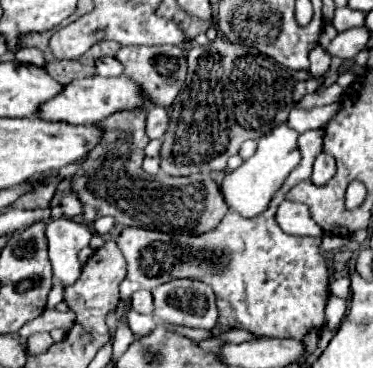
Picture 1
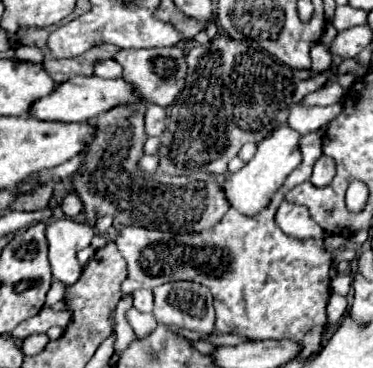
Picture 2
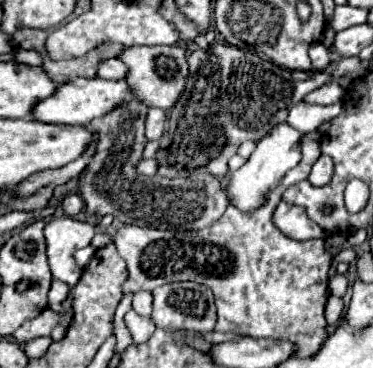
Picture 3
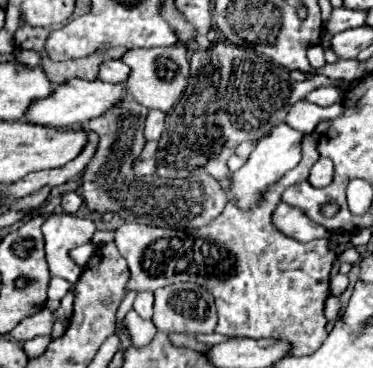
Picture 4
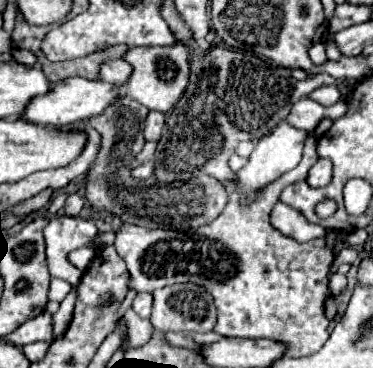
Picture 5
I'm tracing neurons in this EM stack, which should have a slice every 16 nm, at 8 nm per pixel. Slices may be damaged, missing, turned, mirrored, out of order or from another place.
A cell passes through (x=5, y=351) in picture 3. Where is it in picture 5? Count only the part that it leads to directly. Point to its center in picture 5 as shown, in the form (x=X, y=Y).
(x=10, y=359)

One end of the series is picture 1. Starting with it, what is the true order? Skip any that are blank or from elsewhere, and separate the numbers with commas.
1, 2, 3, 4, 5

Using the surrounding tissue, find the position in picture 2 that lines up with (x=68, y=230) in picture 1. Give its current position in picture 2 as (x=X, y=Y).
(x=69, y=231)

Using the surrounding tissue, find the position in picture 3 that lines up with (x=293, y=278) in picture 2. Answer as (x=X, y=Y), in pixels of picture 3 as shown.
(x=292, y=278)

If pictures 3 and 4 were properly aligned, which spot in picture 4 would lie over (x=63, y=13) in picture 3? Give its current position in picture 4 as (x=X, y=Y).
(x=65, y=14)

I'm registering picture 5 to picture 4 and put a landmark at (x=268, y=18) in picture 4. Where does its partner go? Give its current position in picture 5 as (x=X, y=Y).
(x=268, y=19)

